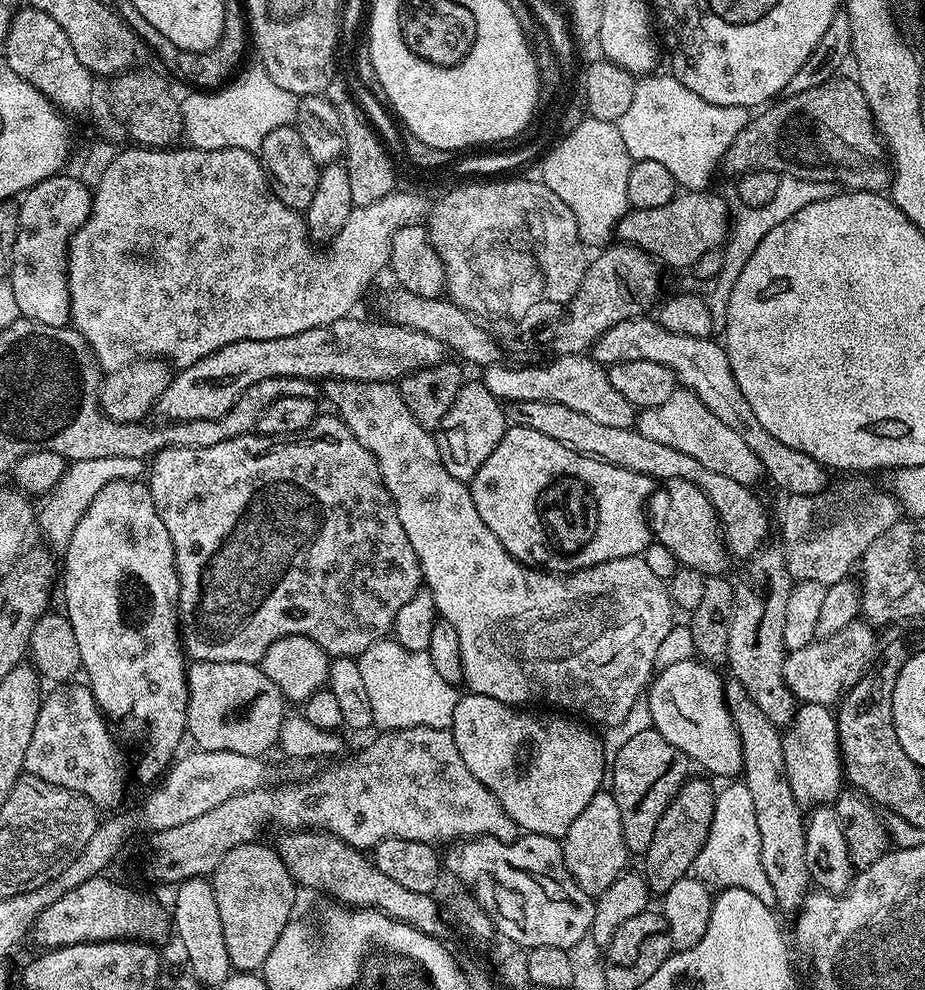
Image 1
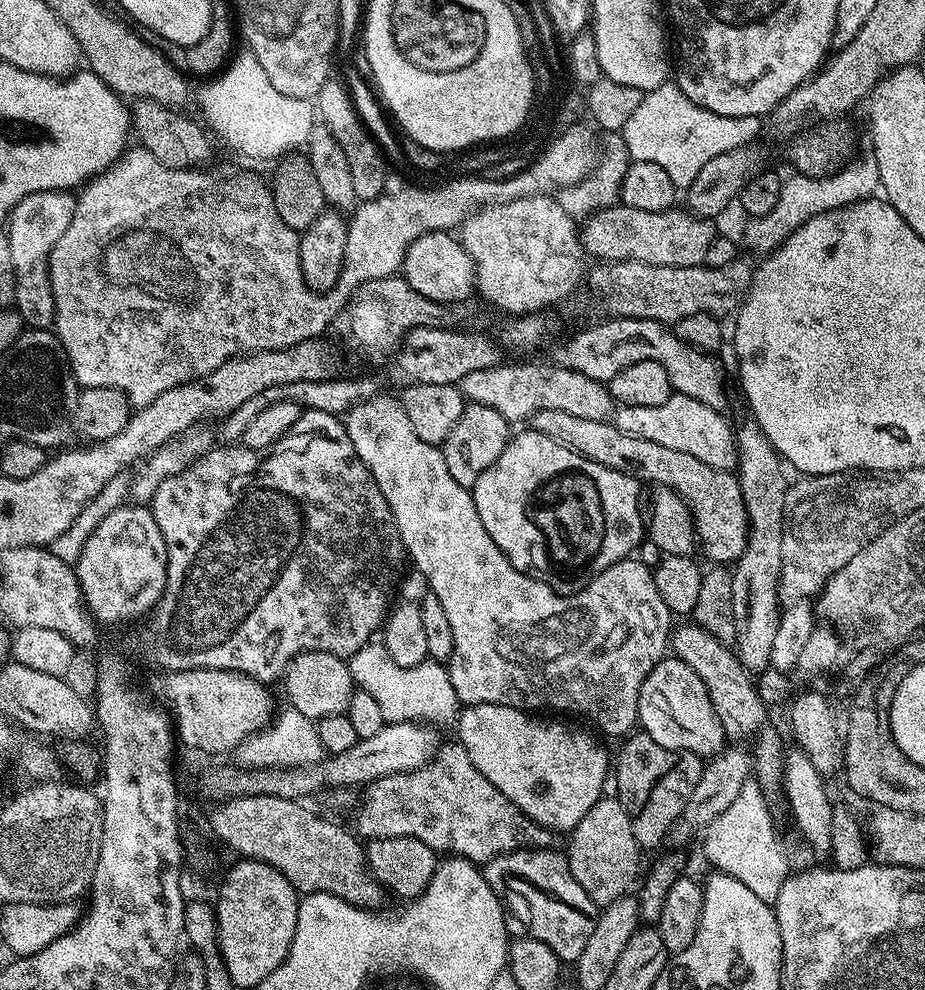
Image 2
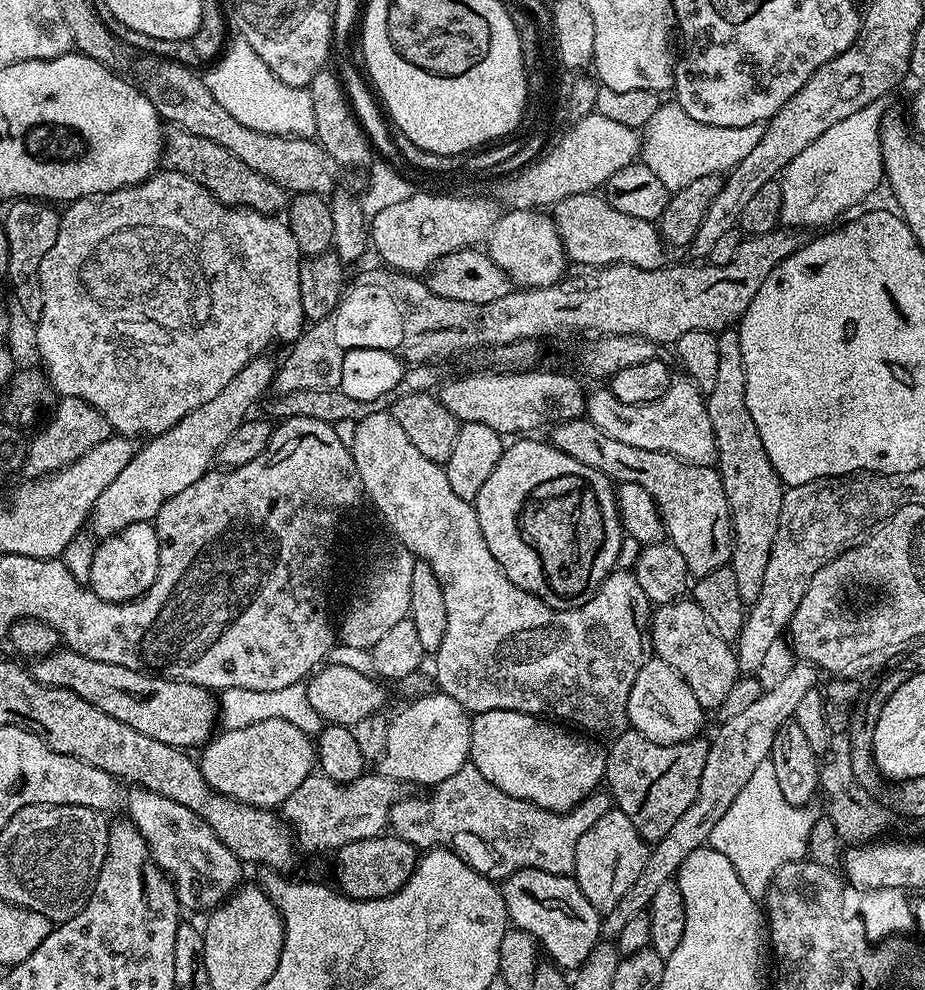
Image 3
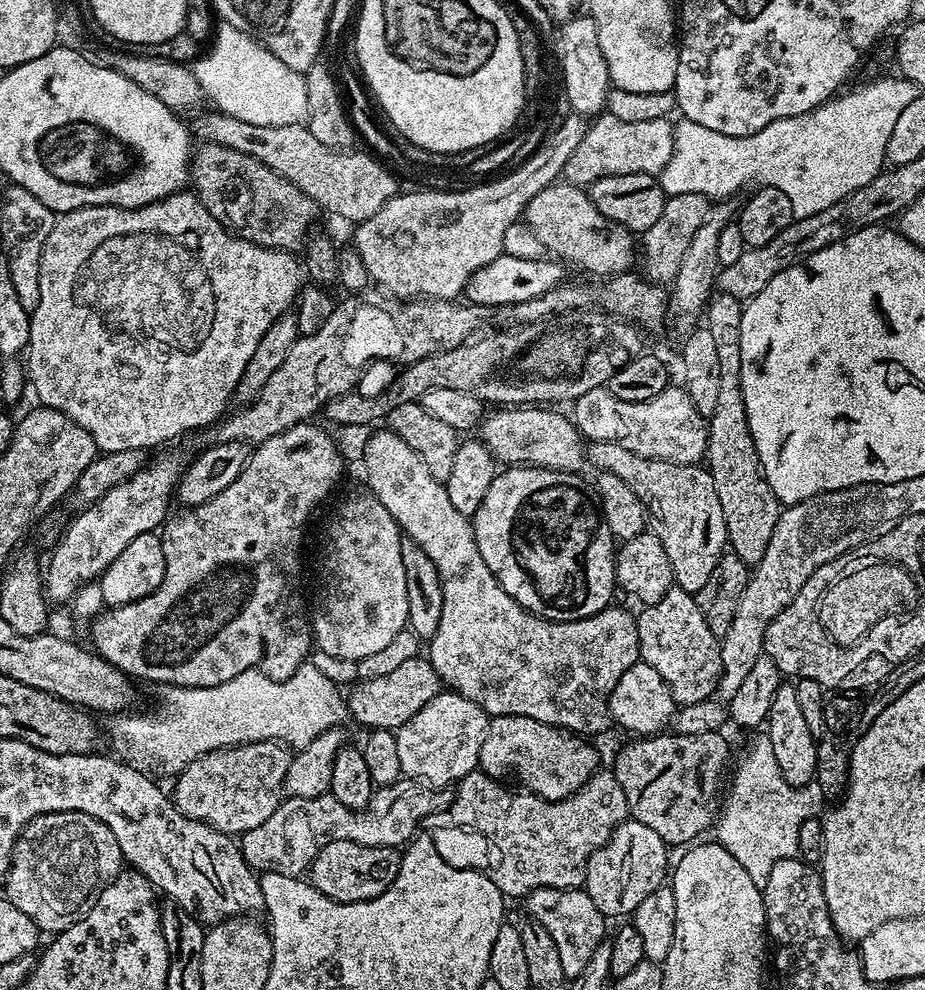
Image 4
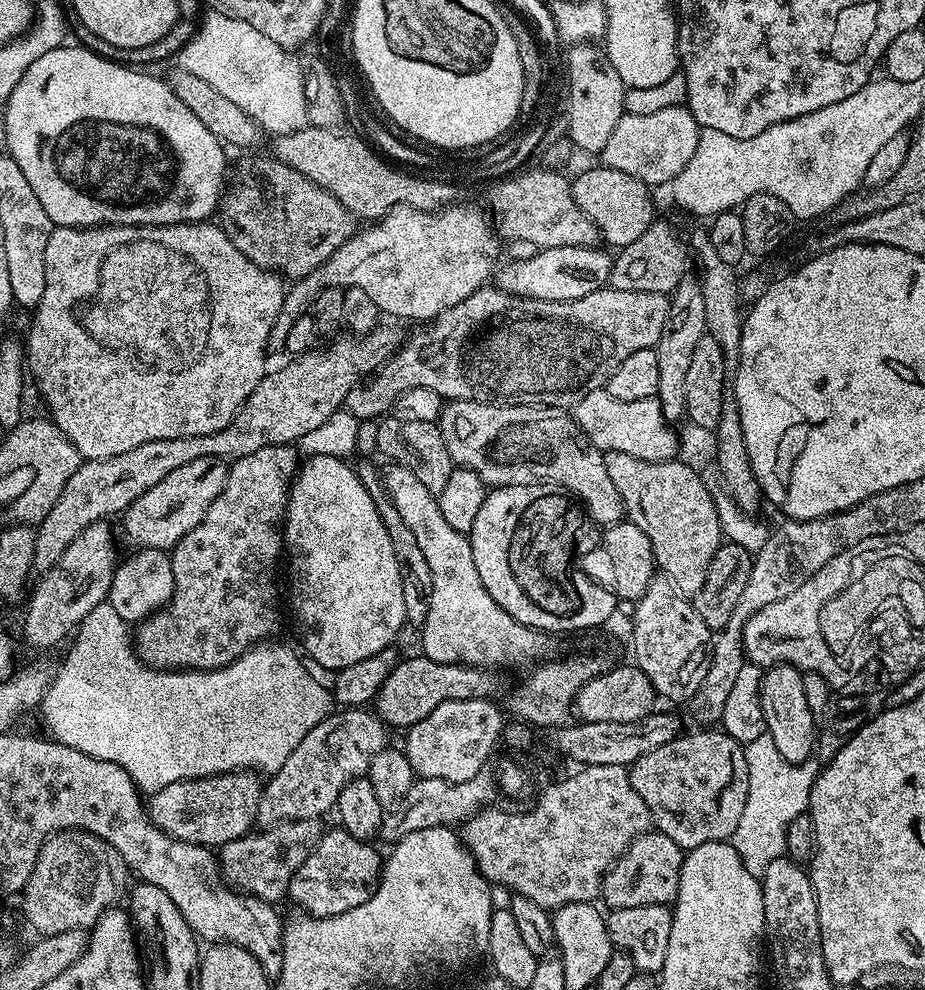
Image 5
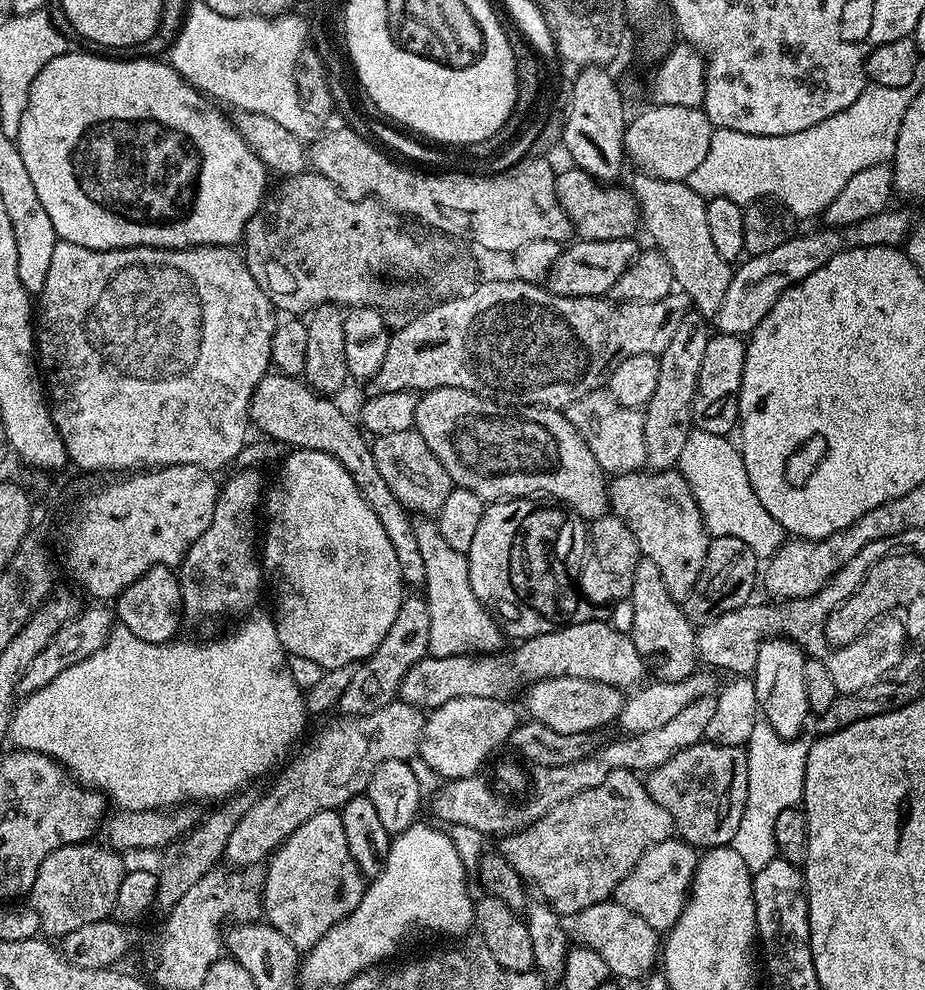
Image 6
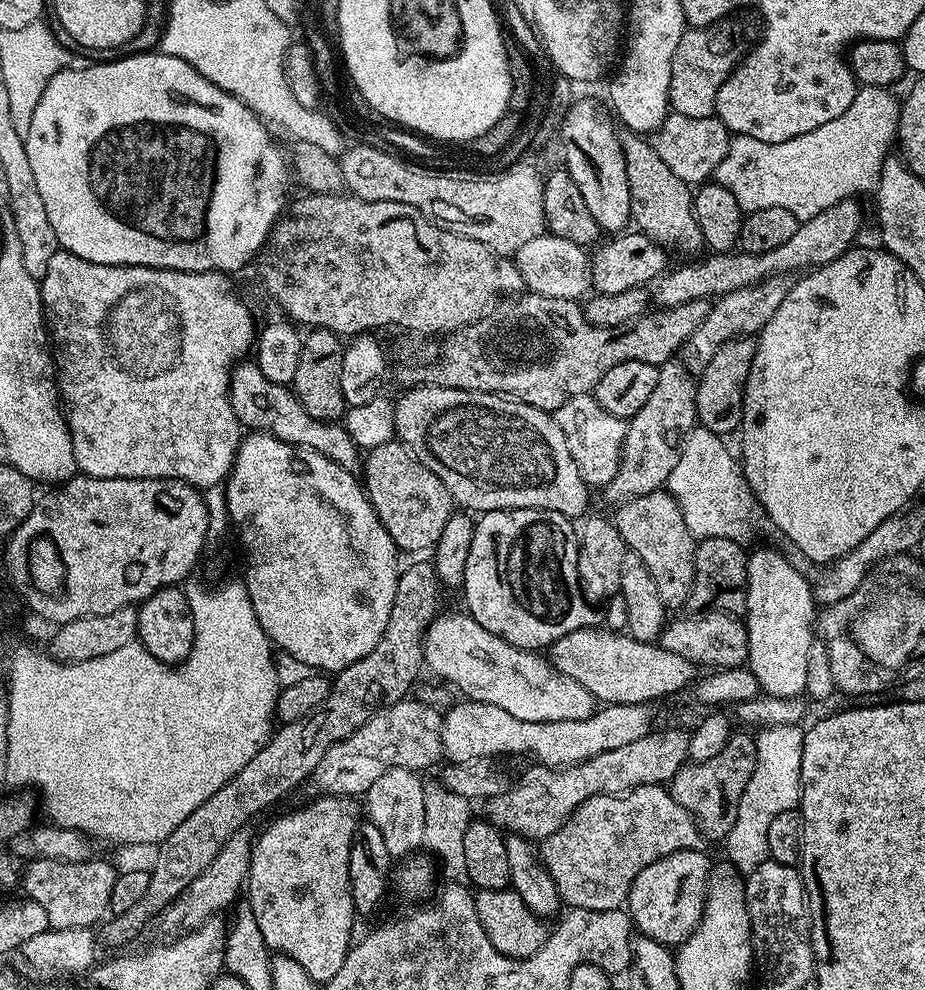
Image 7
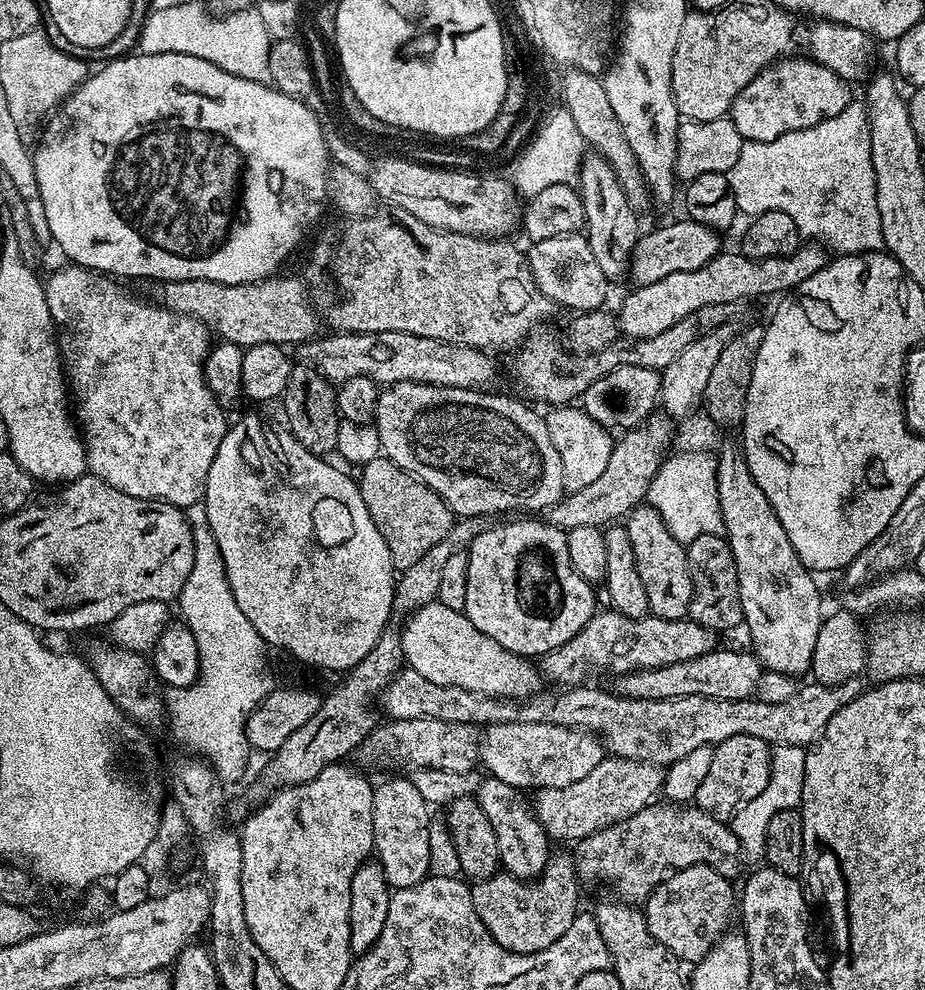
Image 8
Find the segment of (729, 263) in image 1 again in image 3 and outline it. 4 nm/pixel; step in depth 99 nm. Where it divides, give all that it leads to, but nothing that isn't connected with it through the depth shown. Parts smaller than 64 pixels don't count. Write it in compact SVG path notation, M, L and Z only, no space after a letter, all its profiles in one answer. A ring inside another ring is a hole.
M874 103L850 114L850 118L842 118L842 122L834 122L826 134L814 138L814 142L810 142L798 158L785 166L779 177L782 190L781 225L801 230L831 225L841 219L839 216L843 212L862 203L882 184L884 163L880 149L880 107L879 103Z

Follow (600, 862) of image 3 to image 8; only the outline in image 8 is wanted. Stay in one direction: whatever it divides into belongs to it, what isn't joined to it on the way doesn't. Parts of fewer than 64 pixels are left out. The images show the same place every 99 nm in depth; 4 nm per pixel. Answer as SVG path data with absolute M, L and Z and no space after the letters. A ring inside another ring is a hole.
M695 864L670 872L642 905L650 934L654 934L654 938L681 962L701 960L729 931L731 924L728 923L734 920L738 896L735 891L732 893L732 884L729 877L718 874L718 870L708 864Z

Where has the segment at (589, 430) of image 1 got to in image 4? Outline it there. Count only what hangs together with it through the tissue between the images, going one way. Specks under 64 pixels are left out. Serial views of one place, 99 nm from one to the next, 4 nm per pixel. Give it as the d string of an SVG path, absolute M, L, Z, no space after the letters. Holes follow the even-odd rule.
M597 440L587 445L586 460L596 470L622 478L643 502L647 523L666 549L666 558L670 558L675 587L693 594L702 590L714 566L718 566L718 558L722 558L728 548L726 518L722 518L718 490L714 490L714 478L707 467L642 458L634 454L634 450L618 446L618 442Z

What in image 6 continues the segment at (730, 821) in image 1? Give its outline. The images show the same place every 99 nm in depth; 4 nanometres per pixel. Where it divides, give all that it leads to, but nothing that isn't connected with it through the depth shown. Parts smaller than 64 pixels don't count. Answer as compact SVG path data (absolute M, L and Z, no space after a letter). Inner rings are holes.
M757 722L750 733L746 745L748 754L748 793L746 794L746 806L742 810L742 822L738 822L738 831L732 839L731 848L738 850L742 862L754 874L767 866L771 860L777 859L774 846L774 821L782 810L790 810L797 807L804 799L804 775L806 774L806 758L808 757L809 741L803 735L796 736L792 740L782 738L774 726L763 722Z

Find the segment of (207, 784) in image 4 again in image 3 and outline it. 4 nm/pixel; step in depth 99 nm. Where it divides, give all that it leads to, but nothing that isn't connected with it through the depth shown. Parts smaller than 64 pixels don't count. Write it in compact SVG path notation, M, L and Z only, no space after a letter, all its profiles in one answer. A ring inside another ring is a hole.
M278 718L221 731L203 745L200 754L202 778L214 791L255 808L273 810L284 805L306 777L313 775L318 764L313 737Z

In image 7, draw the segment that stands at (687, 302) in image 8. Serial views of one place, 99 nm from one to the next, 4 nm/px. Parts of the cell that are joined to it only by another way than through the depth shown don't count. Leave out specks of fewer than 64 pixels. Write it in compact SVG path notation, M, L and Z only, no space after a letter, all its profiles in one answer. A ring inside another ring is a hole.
M856 198L843 200L834 206L826 206L826 210L822 210L822 214L814 214L814 218L799 221L790 242L782 242L778 250L770 250L766 254L750 254L739 250L717 252L708 254L705 260L700 260L697 264L676 269L673 267L655 281L650 292L651 299L659 307L673 308L686 302L725 296L734 290L742 290L742 286L754 286L767 276L796 274L801 270L820 268L823 264L834 262L834 258L838 258L857 243L856 235L864 224L860 202Z

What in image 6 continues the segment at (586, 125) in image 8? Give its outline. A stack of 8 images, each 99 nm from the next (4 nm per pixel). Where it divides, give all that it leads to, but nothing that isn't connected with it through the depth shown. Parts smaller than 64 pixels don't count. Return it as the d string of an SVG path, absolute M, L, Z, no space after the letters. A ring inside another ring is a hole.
M640 170L630 183L632 197L640 209L640 224L653 240L655 251L664 255L679 291L692 300L695 311L705 318L715 317L722 297L730 287L734 268L718 254L706 223L706 200L683 180L663 180Z

